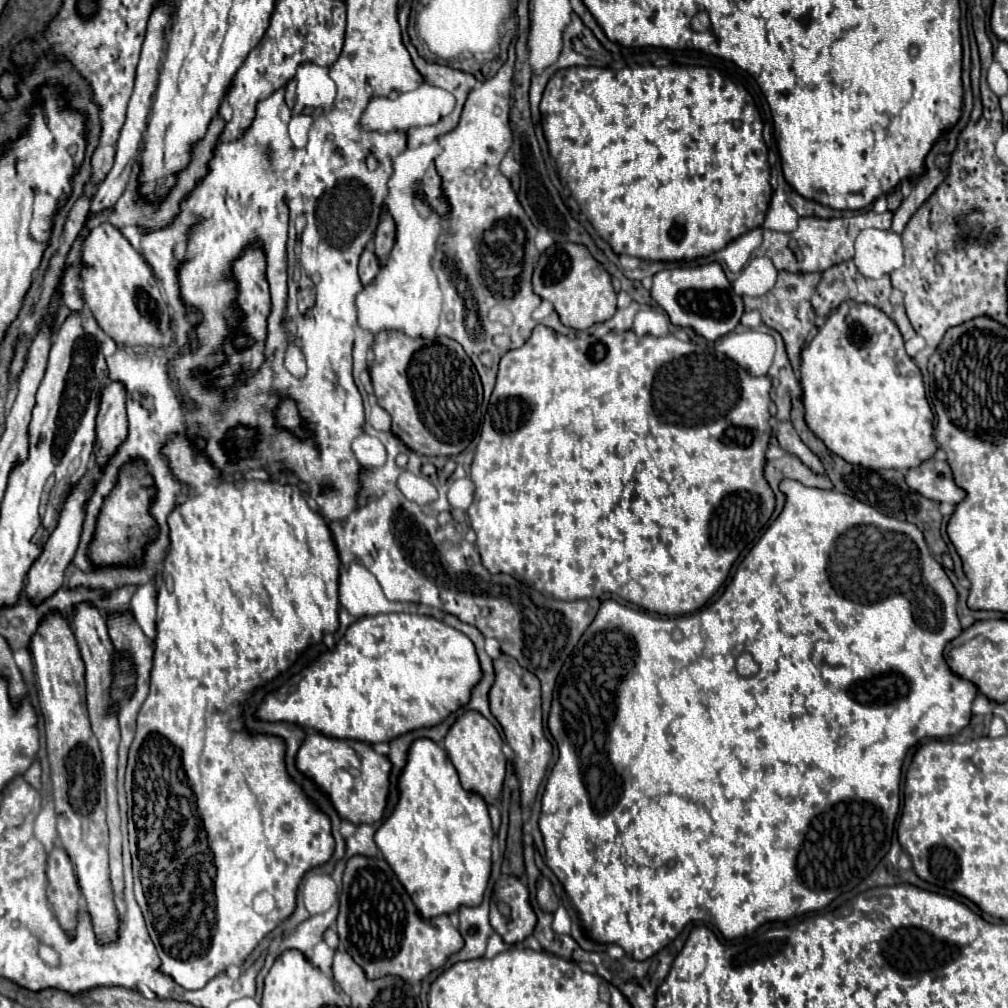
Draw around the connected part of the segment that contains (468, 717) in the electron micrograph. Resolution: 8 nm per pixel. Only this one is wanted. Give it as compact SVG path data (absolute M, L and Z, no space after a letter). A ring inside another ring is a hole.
M467 710L449 728L443 740L443 746L459 772L463 788L471 792L479 792L487 804L497 804L501 798L501 786L505 778L505 756L501 752L503 740L497 728L487 718L483 718L479 712Z

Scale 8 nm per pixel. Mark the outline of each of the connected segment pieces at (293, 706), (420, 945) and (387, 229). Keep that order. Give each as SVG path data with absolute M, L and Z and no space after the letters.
M407 612L365 616L365 618L359 618L357 622L353 622L347 628L345 636L337 642L337 646L333 650L327 650L327 652L319 654L315 660L311 660L299 674L295 674L279 690L269 693L261 704L259 704L259 708L255 712L255 718L261 720L261 722L289 722L289 724L313 728L313 730L317 730L317 732L321 732L325 736L331 736L331 738L349 738L349 740L359 740L359 742L367 742L367 744L387 742L387 740L391 740L391 736L399 736L399 734L405 734L409 730L417 730L417 728L423 728L423 726L439 724L443 718L447 718L459 706L467 704L467 696L471 694L471 688L479 682L479 676L481 676L481 668L479 668L479 660L477 660L473 642L463 632L451 628L443 620L437 620L433 616L407 614Z
M357 854L347 860L339 896L337 934L341 948L351 954L369 978L393 974L407 982L421 982L431 970L441 968L451 954L463 948L463 938L447 914L433 920L421 918L381 854L373 858Z
M381 210L375 240L373 240L373 250L379 258L379 262L387 260L387 252L391 252L393 242L395 242L395 222L387 210Z

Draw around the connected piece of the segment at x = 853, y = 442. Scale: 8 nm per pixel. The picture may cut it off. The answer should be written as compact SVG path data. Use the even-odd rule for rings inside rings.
M845 300L841 302L827 318L825 318L825 324L819 326L819 332L815 334L815 338L811 342L805 344L805 348L801 350L801 368L799 368L799 374L801 374L801 390L803 390L803 396L801 396L801 402L803 402L803 408L805 408L805 424L809 426L809 430L825 442L825 446L841 456L843 460L847 460L849 464L859 464L863 468L915 468L919 466L923 460L931 458L935 454L935 442L933 442L933 414L931 414L931 408L927 404L927 396L925 396L925 386L923 386L923 378L921 378L921 370L919 366L913 362L913 358L907 356L905 352L905 346L903 346L903 338L901 338L901 332L899 328L895 326L895 322L885 314L881 312L879 308L871 306L871 304L859 304L859 302L853 302L853 300Z

